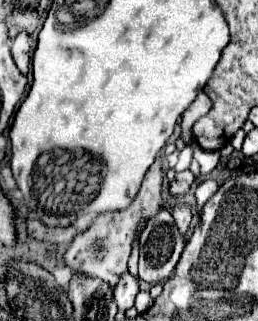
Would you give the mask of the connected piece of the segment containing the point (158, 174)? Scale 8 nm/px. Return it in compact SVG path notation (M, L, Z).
M154 162L150 166L150 170L146 172L146 178L142 182L142 188L140 188L134 204L130 204L130 208L126 208L126 210L96 216L84 232L74 236L68 250L64 252L64 264L72 272L78 272L78 274L84 274L90 278L98 278L114 288L118 284L120 276L128 268L128 258L132 254L132 246L134 246L134 240L138 234L140 220L150 220L162 208L164 208L164 204L162 204L162 168L160 168L160 162Z

